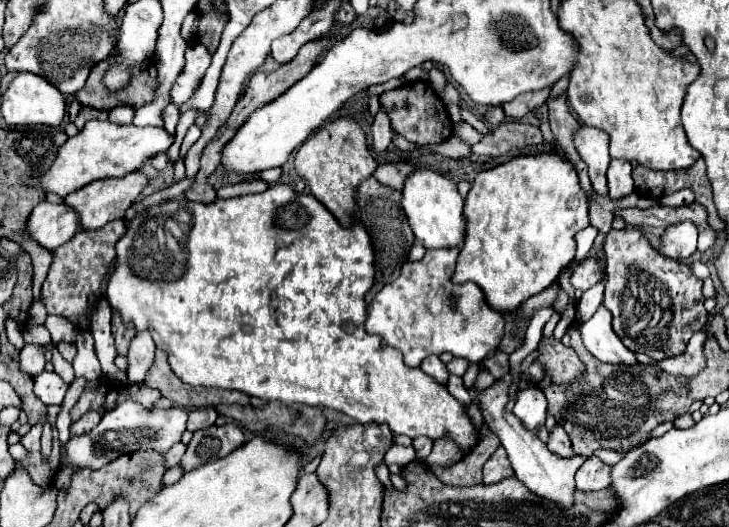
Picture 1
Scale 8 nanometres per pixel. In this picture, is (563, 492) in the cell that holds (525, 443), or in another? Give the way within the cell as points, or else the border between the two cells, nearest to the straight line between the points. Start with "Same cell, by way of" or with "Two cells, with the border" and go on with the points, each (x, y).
Same cell, by way of (540, 472)

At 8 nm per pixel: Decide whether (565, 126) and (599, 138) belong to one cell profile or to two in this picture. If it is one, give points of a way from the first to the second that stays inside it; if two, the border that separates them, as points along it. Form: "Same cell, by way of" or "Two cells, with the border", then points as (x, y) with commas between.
Two cells, with the border (583, 125), (575, 133), (574, 144), (581, 159), (587, 164), (588, 174), (596, 195)

